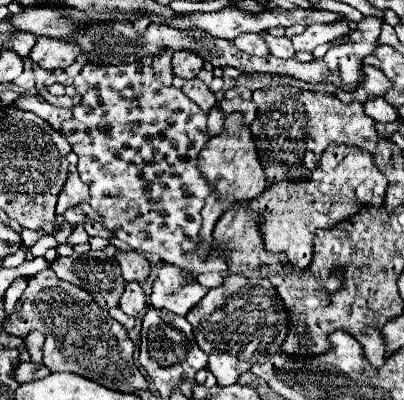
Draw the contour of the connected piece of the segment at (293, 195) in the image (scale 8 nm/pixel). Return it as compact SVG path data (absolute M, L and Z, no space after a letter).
M330 147L324 153L324 159L320 159L320 167L310 173L310 179L306 181L278 181L272 183L260 199L254 199L248 203L252 211L262 213L260 217L260 235L264 239L264 249L268 253L286 253L286 259L290 265L304 269L312 261L312 239L316 229L332 229L338 223L346 221L348 217L356 215L362 207L380 207L384 203L384 191L388 181L380 171L376 171L376 165L372 163L372 155L366 151L356 151L354 147Z

